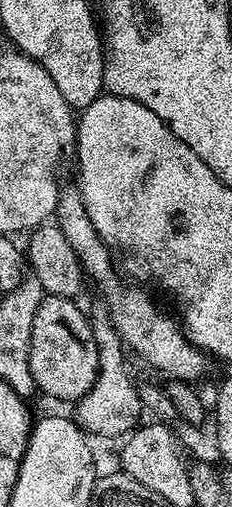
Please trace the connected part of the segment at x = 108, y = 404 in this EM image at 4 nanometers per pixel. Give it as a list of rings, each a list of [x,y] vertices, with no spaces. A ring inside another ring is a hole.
[[[96,299],[88,306],[88,318],[92,337],[98,350],[97,380],[92,389],[77,402],[74,419],[87,433],[102,437],[124,437],[137,428],[141,422],[140,415],[144,413],[142,401],[139,397],[138,388],[128,373],[124,353],[125,346],[119,337],[114,323],[110,319],[110,311],[107,309],[105,300]]]

